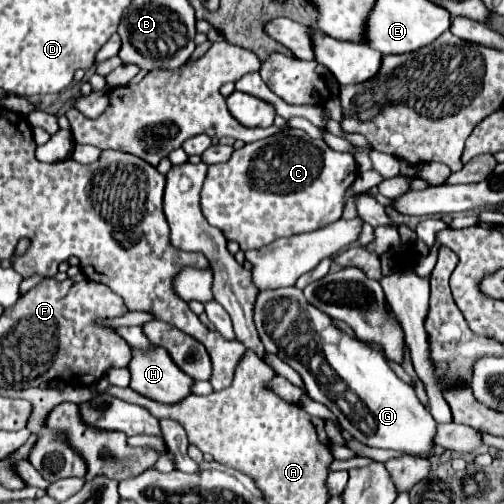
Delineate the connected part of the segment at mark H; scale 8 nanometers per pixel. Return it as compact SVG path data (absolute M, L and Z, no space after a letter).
M164 348L152 352L132 352L134 356L128 364L132 390L160 404L174 404L192 396L192 378L172 362Z

